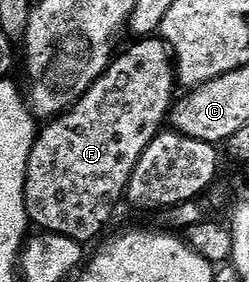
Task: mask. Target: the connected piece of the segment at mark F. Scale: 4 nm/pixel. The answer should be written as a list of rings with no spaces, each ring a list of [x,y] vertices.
[[[139,38],[134,43],[132,48],[127,48],[124,52],[122,49],[112,59],[101,78],[97,78],[95,85],[68,112],[54,117],[48,123],[51,125],[36,135],[25,178],[27,218],[34,227],[35,224],[39,227],[36,229],[47,234],[73,238],[84,246],[90,245],[90,240],[97,239],[106,230],[119,203],[124,203],[133,170],[137,162],[141,162],[141,154],[145,154],[147,147],[168,123],[176,99],[175,88],[177,89],[171,50],[162,38]]]

